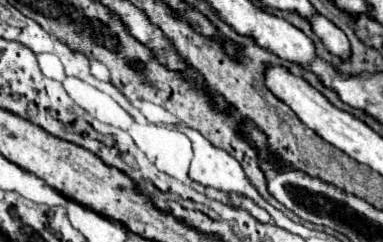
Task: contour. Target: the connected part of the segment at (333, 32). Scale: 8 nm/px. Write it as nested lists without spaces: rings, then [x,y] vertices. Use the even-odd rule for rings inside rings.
[[[312,17],[312,29],[314,33],[322,39],[322,43],[326,45],[326,49],[332,55],[338,57],[348,57],[348,39],[344,37],[344,33],[340,29],[336,29],[336,25],[332,25],[326,17]]]

